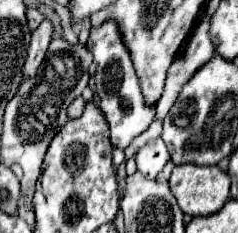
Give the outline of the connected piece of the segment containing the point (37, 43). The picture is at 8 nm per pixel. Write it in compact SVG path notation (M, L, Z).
M44 19L40 23L40 27L32 33L32 41L30 41L30 47L28 47L28 59L26 59L26 65L24 65L24 79L36 75L36 69L44 61L52 33L54 33L54 27L52 27L50 19Z

